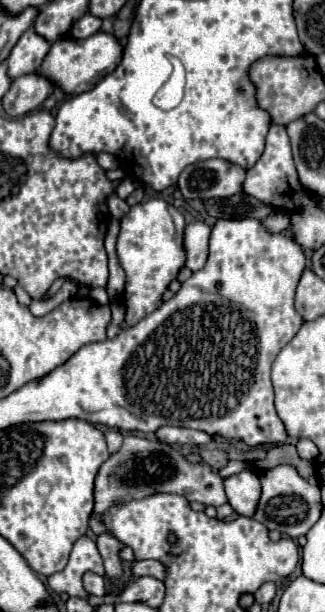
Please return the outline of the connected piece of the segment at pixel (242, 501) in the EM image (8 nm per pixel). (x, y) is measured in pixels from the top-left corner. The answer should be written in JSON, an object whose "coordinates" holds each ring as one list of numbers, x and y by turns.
{"coordinates":[[244,469,242,473,224,479,224,487,226,487,228,503,232,505,232,509,238,515,252,517,256,511,256,505,260,501,260,495,262,495,258,475]]}

